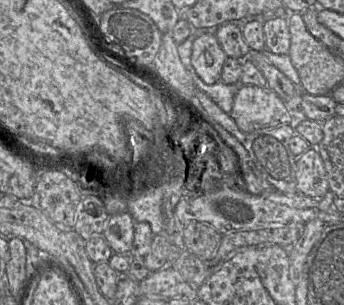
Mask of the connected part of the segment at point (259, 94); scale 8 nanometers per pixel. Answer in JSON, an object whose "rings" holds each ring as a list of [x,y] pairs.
{"rings":[[[239,84],[229,114],[238,128],[246,133],[285,124],[294,126],[294,116],[267,85]]]}

